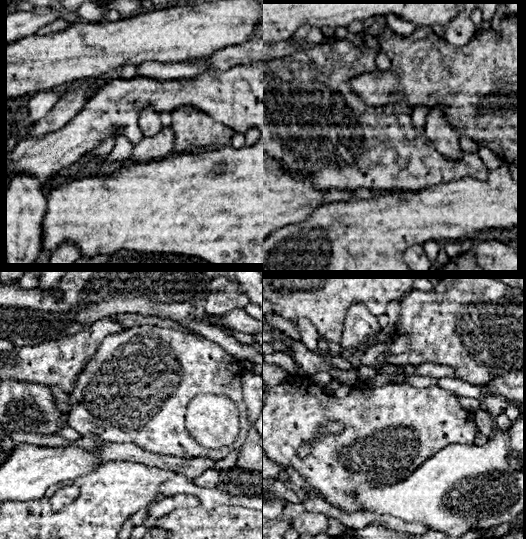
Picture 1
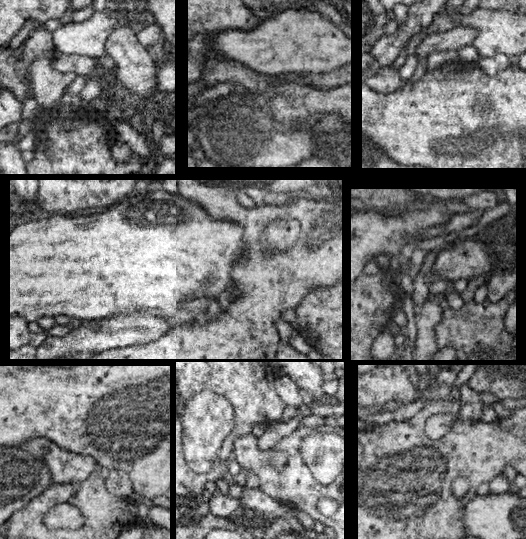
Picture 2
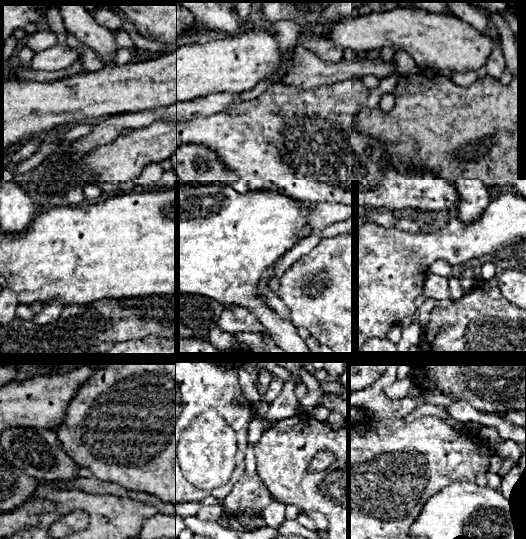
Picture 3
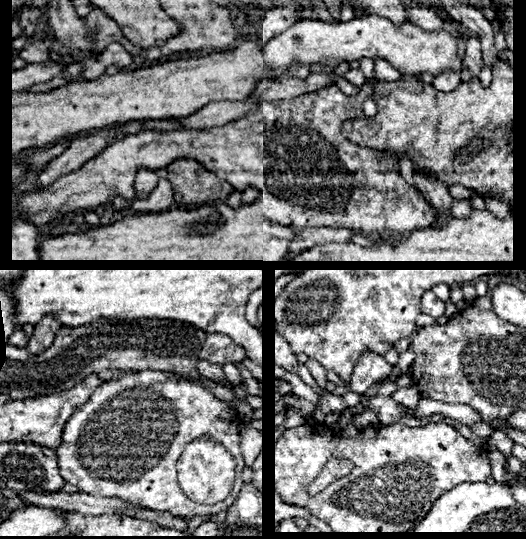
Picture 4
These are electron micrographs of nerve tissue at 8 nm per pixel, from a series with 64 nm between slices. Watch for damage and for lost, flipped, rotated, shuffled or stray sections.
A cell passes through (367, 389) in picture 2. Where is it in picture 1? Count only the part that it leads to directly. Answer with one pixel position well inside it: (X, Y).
(360, 325)

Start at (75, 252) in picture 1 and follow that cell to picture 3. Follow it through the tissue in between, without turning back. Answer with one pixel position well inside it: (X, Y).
(52, 312)

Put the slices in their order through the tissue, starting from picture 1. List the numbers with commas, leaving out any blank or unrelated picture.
1, 4, 3, 2

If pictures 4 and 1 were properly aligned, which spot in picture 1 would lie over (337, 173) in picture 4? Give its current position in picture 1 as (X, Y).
(350, 130)

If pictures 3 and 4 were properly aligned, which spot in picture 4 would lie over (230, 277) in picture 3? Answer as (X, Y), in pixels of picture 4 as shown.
(215, 305)

